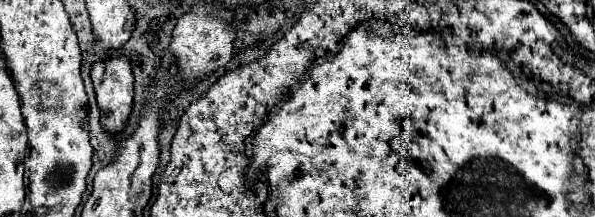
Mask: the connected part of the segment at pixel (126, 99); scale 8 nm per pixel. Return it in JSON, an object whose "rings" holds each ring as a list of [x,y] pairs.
{"rings":[[[126,55],[96,61],[90,71],[98,107],[102,111],[102,127],[108,133],[122,131],[132,111],[134,77]]]}

